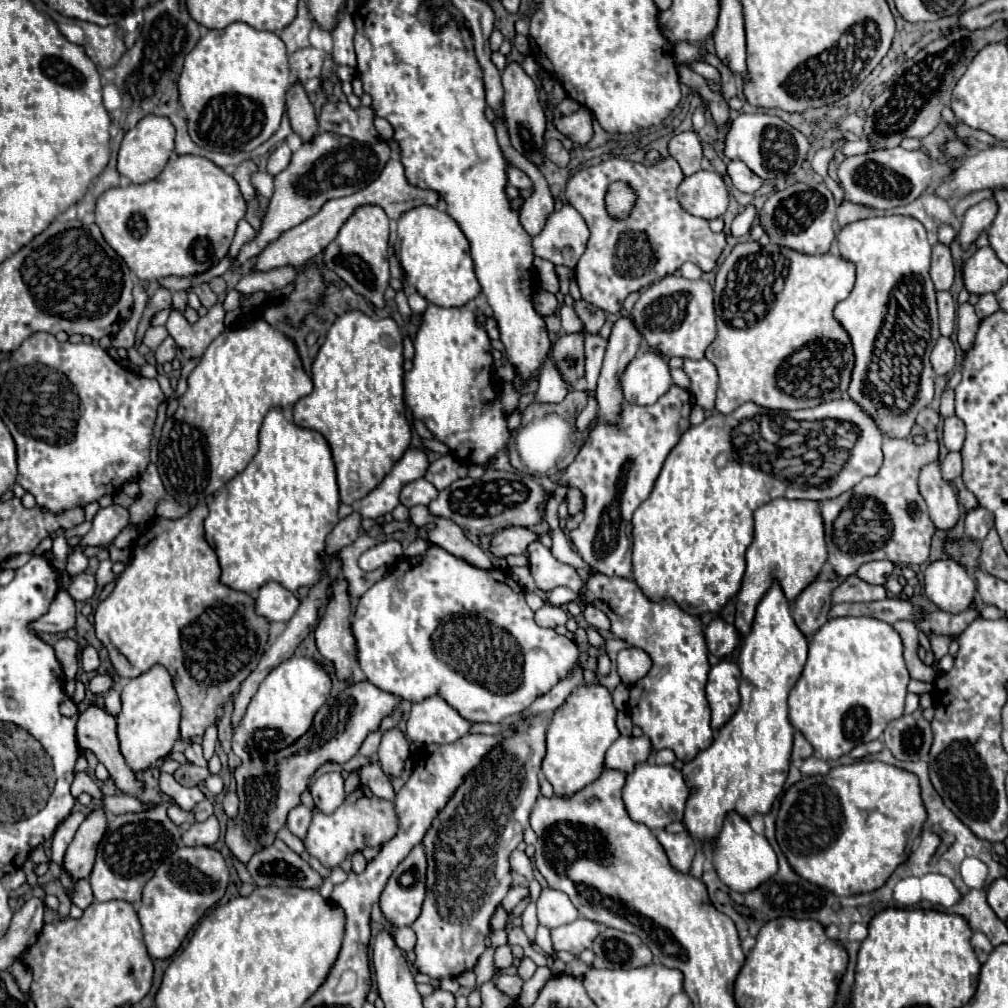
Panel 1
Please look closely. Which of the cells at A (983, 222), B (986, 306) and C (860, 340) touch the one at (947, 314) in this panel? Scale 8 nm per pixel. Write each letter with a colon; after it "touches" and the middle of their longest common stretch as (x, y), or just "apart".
A: apart
B: apart
C: touches (938, 314)

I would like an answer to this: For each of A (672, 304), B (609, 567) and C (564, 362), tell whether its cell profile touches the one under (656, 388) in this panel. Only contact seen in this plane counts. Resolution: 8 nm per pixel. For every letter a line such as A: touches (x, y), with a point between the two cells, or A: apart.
A: touches (658, 352)
B: touches (649, 403)
C: apart

